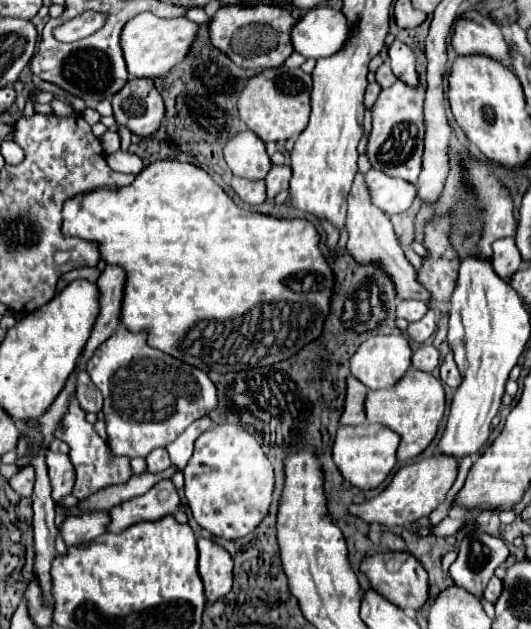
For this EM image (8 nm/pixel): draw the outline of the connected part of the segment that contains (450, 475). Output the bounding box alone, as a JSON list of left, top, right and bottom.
[350,453,458,527]

